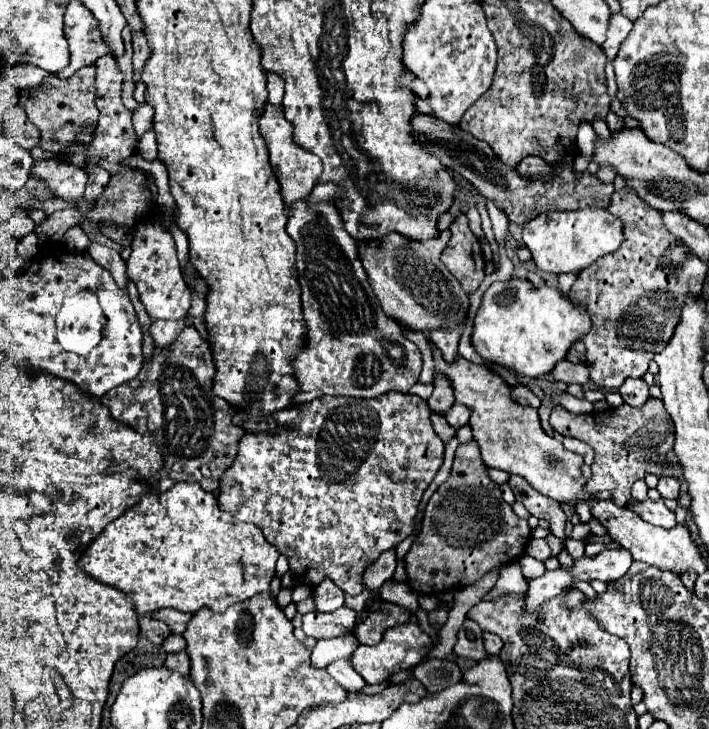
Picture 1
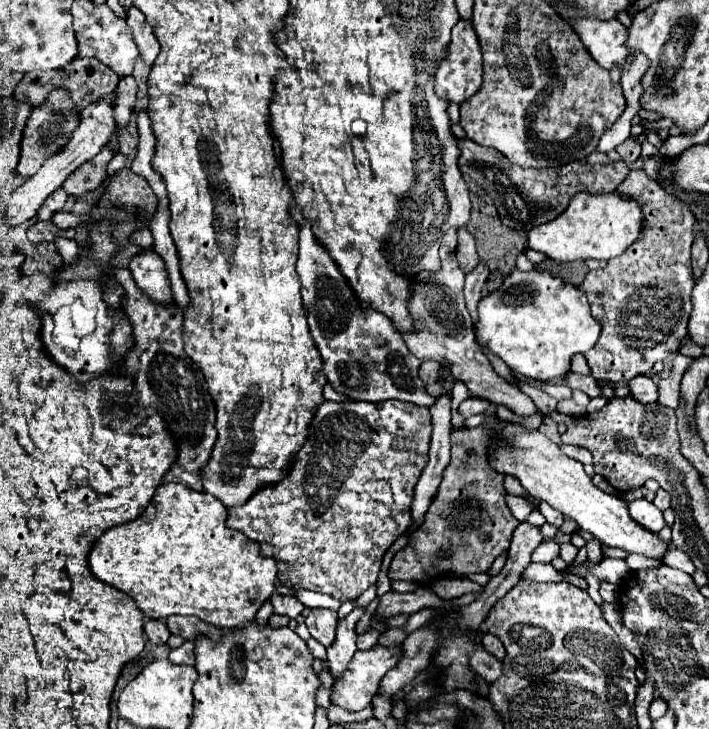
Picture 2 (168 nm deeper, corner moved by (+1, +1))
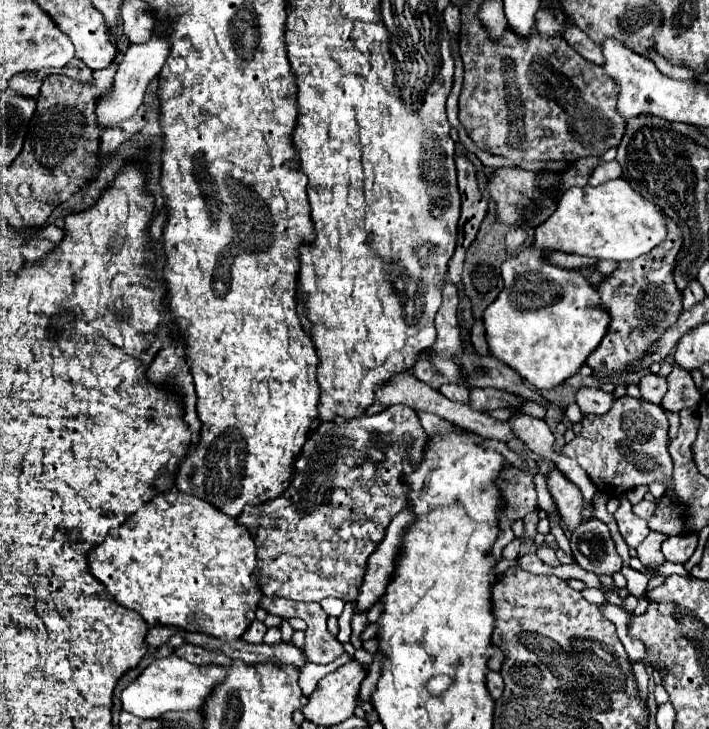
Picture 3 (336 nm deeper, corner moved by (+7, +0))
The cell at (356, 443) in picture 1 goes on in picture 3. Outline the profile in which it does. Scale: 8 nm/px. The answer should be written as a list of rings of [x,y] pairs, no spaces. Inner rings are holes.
[[[392,405],[372,417],[362,415],[362,417],[354,417],[354,419],[332,419],[330,423],[318,423],[318,427],[314,427],[296,459],[296,467],[294,467],[294,477],[290,487],[276,499],[270,499],[268,503],[260,503],[260,505],[248,505],[244,507],[244,511],[236,517],[238,523],[242,523],[244,527],[248,527],[254,543],[256,543],[256,575],[262,581],[260,589],[266,597],[286,597],[286,599],[294,599],[294,601],[320,601],[324,597],[336,597],[342,601],[356,601],[358,599],[358,587],[362,585],[364,573],[366,573],[366,561],[370,557],[370,553],[378,547],[378,543],[384,539],[386,527],[390,525],[392,517],[396,513],[400,513],[406,505],[408,505],[408,495],[410,495],[410,485],[404,483],[402,479],[402,469],[404,463],[410,467],[418,467],[418,463],[422,461],[422,453],[424,453],[424,445],[426,445],[426,433],[420,425],[420,419],[416,415],[414,409],[406,407],[406,405]],[[370,447],[378,447],[384,453],[384,461],[382,463],[372,463],[370,459],[366,459],[366,449]]]

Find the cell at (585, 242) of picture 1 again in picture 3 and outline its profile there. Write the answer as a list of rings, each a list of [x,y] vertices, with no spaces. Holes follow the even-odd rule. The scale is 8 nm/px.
[[[612,179],[606,181],[598,187],[570,187],[558,201],[558,209],[550,219],[542,225],[536,227],[532,247],[534,249],[544,249],[544,251],[562,251],[562,253],[576,253],[584,257],[594,257],[594,259],[612,259],[612,261],[624,261],[624,259],[636,259],[644,253],[648,253],[654,245],[664,241],[666,237],[666,227],[660,209],[642,197],[638,191],[626,183],[626,179]]]

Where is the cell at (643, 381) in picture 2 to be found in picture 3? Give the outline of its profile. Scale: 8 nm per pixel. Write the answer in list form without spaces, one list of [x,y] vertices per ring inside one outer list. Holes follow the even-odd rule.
[[[646,373],[640,383],[640,393],[642,393],[642,399],[650,401],[650,403],[660,403],[664,393],[666,393],[666,379],[664,377],[658,377],[654,373]]]

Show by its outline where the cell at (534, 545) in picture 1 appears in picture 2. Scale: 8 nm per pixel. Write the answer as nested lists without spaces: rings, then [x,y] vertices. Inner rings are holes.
[[[546,540],[532,552],[532,562],[550,564],[556,556],[558,556],[558,544],[554,540]]]

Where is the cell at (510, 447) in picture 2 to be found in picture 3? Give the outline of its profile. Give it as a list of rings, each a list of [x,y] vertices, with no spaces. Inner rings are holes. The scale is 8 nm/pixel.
[[[554,467],[546,477],[546,485],[548,485],[548,491],[550,491],[554,503],[558,505],[562,521],[568,525],[568,529],[574,529],[580,523],[588,521],[582,515],[584,513],[582,493],[578,491],[578,487],[574,487],[574,483],[570,483],[570,479],[566,479],[566,475],[562,475],[562,471],[558,471]]]

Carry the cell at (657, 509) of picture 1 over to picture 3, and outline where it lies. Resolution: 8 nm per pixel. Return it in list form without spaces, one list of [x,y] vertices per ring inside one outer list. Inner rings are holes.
[[[620,497],[620,501],[622,503],[620,503],[620,509],[614,513],[614,519],[616,519],[618,529],[624,537],[624,541],[628,543],[628,547],[638,547],[646,539],[646,535],[650,533],[648,521],[634,515],[632,503],[626,497]]]

